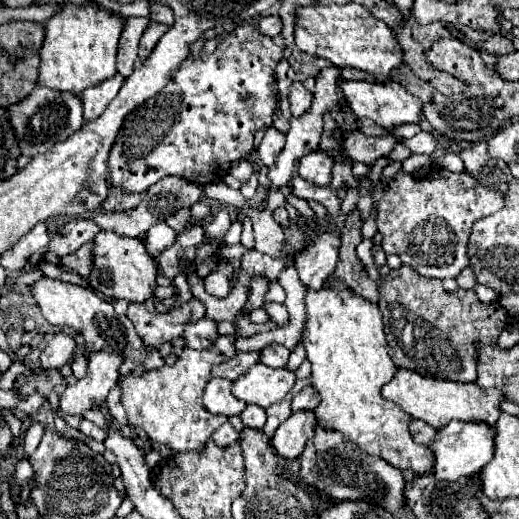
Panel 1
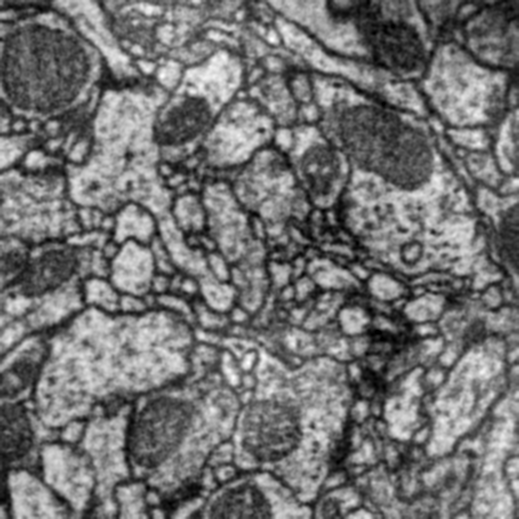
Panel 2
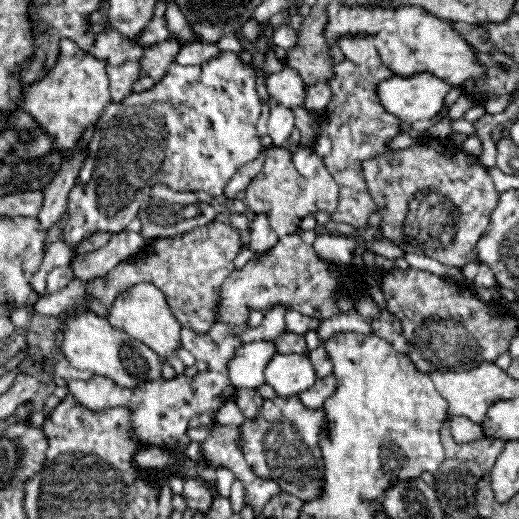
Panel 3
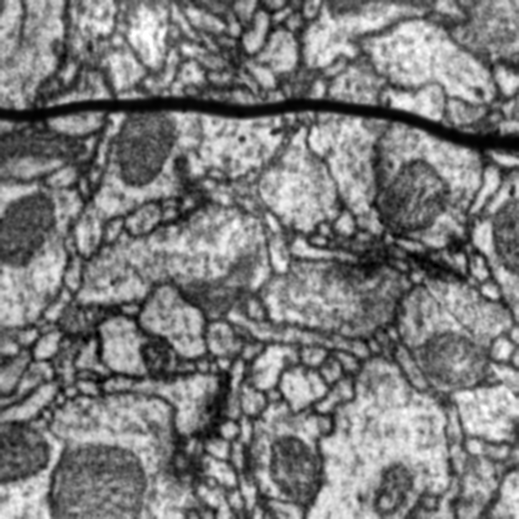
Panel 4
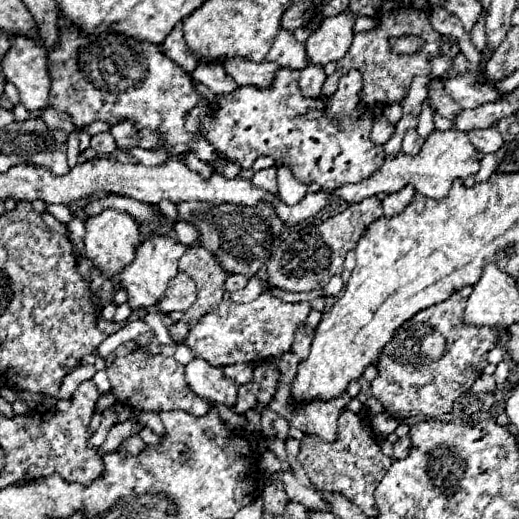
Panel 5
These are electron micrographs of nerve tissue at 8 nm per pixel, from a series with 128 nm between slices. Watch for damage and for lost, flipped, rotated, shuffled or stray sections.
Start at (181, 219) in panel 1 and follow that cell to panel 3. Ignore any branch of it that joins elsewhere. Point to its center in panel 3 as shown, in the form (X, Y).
(188, 269)

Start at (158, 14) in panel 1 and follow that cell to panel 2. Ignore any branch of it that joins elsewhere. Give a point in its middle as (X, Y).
(513, 184)

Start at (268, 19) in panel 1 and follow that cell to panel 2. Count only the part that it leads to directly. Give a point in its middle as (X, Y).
(491, 297)

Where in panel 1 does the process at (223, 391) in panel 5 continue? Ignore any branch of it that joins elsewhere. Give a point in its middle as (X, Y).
(267, 387)

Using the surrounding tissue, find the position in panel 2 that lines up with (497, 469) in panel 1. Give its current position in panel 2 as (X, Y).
(37, 485)

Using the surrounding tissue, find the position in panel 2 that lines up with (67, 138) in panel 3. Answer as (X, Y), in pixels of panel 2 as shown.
(402, 80)

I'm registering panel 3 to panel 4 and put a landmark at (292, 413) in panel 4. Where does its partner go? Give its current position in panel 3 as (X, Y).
(288, 398)

